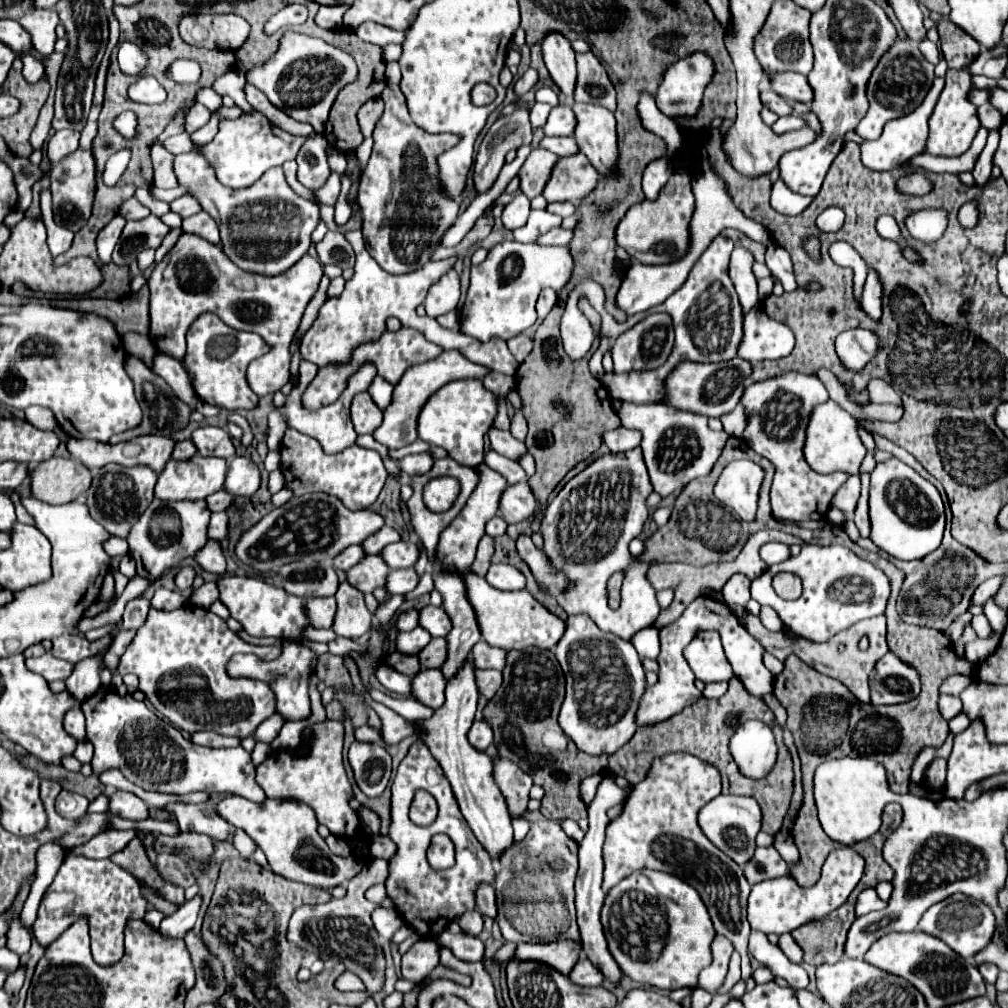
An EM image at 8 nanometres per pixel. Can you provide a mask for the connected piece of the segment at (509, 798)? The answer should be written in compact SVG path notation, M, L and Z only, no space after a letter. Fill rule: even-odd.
M494 757L494 781L502 795L506 795L506 805L510 807L512 819L526 817L532 779L514 761Z

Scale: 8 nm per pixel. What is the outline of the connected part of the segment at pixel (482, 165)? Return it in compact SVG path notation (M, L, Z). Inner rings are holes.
M518 109L510 115L496 119L496 123L488 129L474 161L476 191L484 193L494 183L508 151L518 149L522 145L530 145L530 141L532 125L528 119L528 111Z

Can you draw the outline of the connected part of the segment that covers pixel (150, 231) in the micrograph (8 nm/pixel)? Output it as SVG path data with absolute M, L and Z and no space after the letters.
M148 215L146 219L140 219L140 221L128 221L112 253L114 265L118 267L128 265L138 257L138 249L140 251L144 247L156 249L166 233L168 233L168 227L156 215Z

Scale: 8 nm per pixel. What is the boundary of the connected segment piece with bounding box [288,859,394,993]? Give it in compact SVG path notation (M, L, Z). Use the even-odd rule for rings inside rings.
M372 859L364 863L362 871L348 883L348 893L342 899L332 897L324 905L298 907L294 909L294 915L288 925L288 941L294 943L294 947L300 947L304 953L318 955L324 963L330 963L330 967L336 963L344 963L348 971L356 973L364 981L370 993L376 993L384 981L384 955L370 913L376 907L392 909L394 905L390 903L390 899L384 899L380 905L374 905L364 897L364 893L374 883L384 881L386 865L388 861L384 859Z

